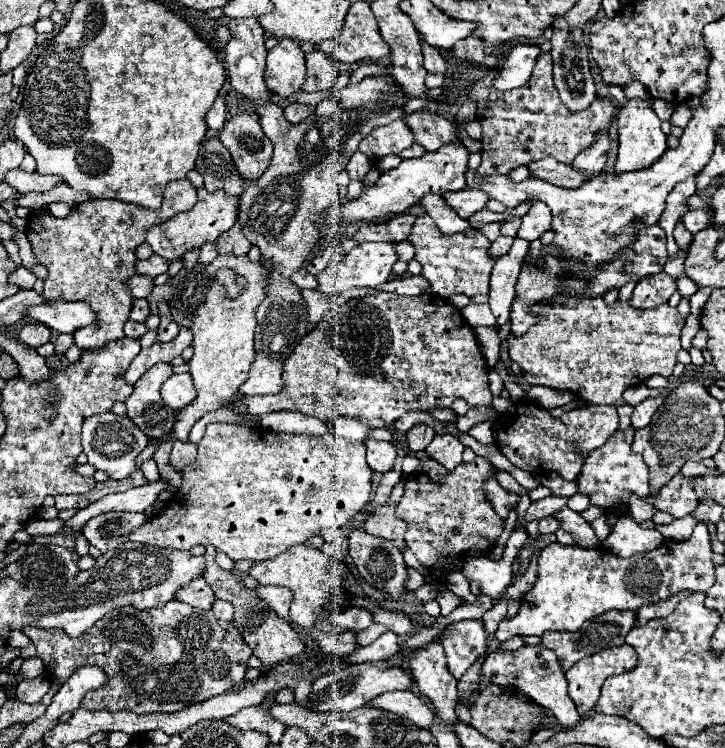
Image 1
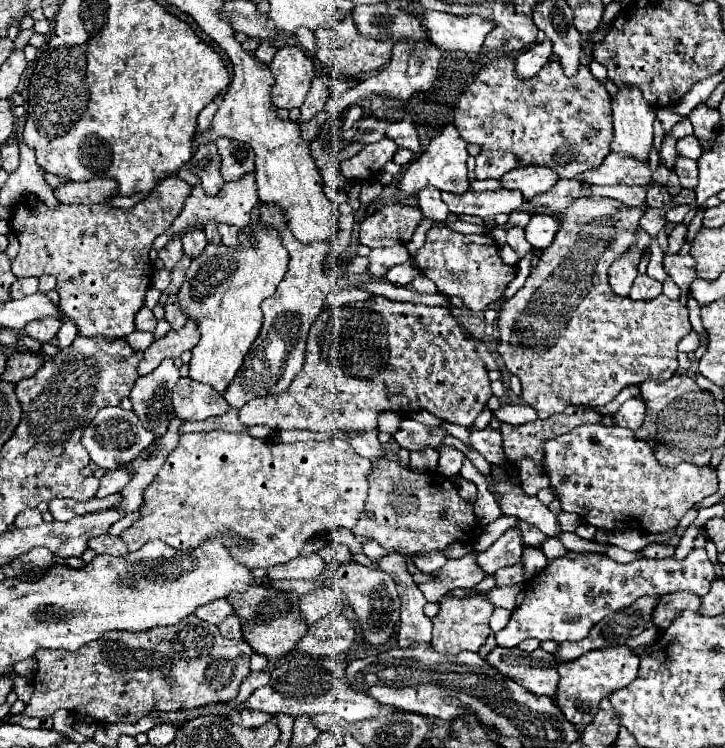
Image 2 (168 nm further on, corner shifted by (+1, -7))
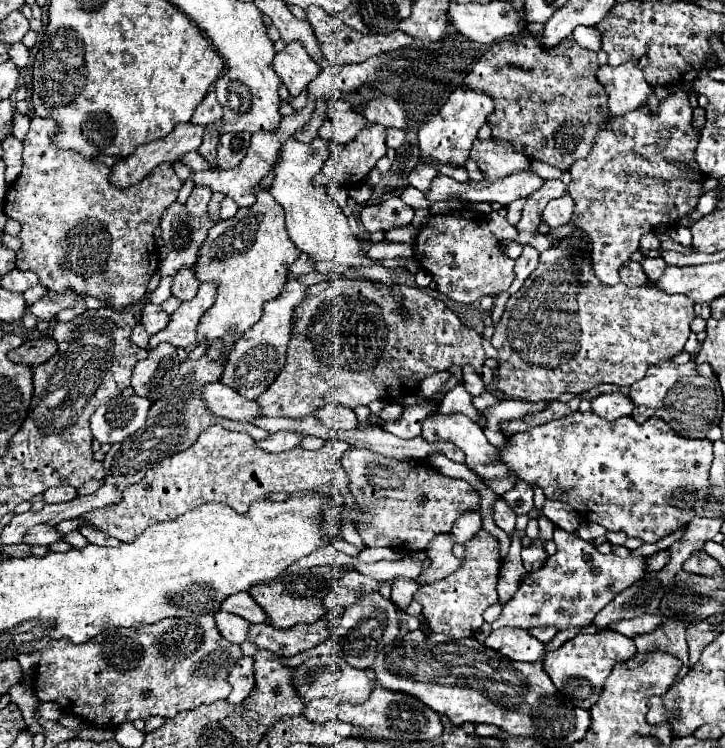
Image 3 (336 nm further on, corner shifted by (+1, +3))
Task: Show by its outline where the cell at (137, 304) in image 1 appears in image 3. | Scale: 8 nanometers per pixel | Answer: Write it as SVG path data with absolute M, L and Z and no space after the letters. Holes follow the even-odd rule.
M146 303L144 309L142 309L142 317L140 317L140 323L142 327L152 335L152 333L158 333L162 327L166 327L170 321L170 315L164 313L164 309L160 305L154 305L154 303Z

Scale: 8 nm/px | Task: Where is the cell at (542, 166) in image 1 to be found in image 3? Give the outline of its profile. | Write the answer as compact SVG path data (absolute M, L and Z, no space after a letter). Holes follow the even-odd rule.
M486 139L486 141L474 141L470 159L478 163L478 167L484 173L484 179L496 181L502 179L514 171L532 171L532 159L524 153L518 153L510 149L510 145Z

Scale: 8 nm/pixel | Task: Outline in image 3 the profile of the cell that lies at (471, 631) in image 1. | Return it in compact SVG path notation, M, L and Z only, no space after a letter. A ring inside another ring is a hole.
M484 529L474 535L466 543L466 555L464 563L458 571L452 575L434 581L426 587L420 587L418 593L414 595L414 601L422 605L422 615L426 617L426 623L434 633L444 633L452 639L462 639L462 637L472 637L484 623L484 609L494 605L498 601L496 593L496 583L498 583L498 541L486 533Z

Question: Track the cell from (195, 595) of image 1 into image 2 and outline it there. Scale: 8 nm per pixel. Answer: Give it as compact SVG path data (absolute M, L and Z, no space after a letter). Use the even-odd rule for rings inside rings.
M218 599L206 607L196 609L196 617L204 619L206 623L214 623L214 625L220 625L230 615L234 615L234 607L226 599Z

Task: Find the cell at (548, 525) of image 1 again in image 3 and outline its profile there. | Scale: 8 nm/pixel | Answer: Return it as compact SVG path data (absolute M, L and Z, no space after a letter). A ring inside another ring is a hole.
M502 499L496 501L496 505L494 505L494 521L496 521L496 525L498 525L500 529L504 529L508 535L514 533L516 517L518 517L518 515L516 515Z

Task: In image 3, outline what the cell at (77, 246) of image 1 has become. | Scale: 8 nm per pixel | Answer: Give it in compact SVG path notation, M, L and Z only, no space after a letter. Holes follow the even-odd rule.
M34 117L24 143L24 167L14 185L10 185L4 199L4 213L22 225L18 235L22 247L16 251L16 267L38 273L40 283L54 293L66 293L72 289L80 297L90 295L120 313L128 305L140 301L146 295L146 285L158 269L158 253L154 241L154 229L160 225L164 211L176 201L182 187L182 179L174 173L170 163L158 165L148 177L130 189L118 189L110 185L110 167L96 163L94 159L78 157L58 149L50 143L50 135L56 129L56 121Z

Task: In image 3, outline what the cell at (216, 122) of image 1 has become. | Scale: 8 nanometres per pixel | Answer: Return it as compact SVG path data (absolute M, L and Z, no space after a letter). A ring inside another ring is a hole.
M210 91L202 99L202 103L196 107L196 111L194 111L194 115L192 115L190 121L198 123L198 125L210 125L210 123L218 121L220 117L222 117L222 107L220 107L220 103L216 99L216 93Z

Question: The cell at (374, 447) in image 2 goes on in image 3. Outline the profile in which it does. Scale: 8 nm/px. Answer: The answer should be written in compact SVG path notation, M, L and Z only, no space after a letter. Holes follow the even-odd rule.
M326 405L322 411L316 413L316 417L332 427L332 429L340 429L340 431L350 431L350 429L358 429L358 417L354 415L352 409L348 407L340 407L340 405Z

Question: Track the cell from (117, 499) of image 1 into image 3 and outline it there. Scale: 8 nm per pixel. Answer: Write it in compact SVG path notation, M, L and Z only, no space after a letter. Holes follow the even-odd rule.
M38 523L26 531L26 541L30 545L52 545L56 541L62 541L64 533L56 529L54 523Z

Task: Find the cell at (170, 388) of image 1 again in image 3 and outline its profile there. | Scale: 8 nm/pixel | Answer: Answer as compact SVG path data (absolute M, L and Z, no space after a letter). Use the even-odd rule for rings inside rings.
M220 381L204 385L202 401L214 415L236 419L236 421L248 421L258 415L258 405L254 405L254 401L244 399L232 387Z

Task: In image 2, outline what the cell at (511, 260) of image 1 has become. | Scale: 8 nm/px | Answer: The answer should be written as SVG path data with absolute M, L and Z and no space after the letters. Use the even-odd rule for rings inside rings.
M512 225L512 227L506 229L506 243L508 243L520 257L526 257L526 255L532 251L530 243L528 243L526 237L524 237L524 227L520 227L520 225Z

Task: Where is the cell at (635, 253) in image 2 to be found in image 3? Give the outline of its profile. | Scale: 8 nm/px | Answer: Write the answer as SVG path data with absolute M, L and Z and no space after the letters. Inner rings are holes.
M676 91L660 101L658 115L650 115L646 109L630 111L622 117L610 117L610 123L602 133L598 133L598 141L594 141L594 149L590 157L576 161L570 167L572 181L568 185L568 195L574 199L576 209L572 215L572 223L582 229L592 241L592 267L598 279L606 285L620 283L618 271L630 261L632 253L640 249L642 235L654 231L659 225L674 227L678 219L698 203L702 193L702 175L698 173L698 165L694 165L694 149L698 143L698 135L692 131L692 107L688 103L688 95L684 91ZM668 127L672 131L672 139L668 145L658 141L658 129Z

